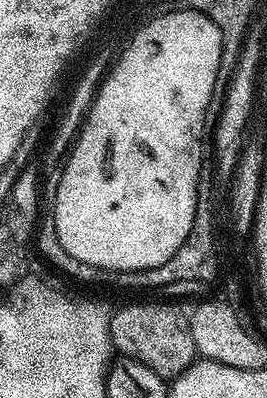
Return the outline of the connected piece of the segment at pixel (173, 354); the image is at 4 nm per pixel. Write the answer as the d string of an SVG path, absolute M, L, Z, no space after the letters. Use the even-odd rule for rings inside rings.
M126 304L110 317L110 343L121 355L148 366L170 382L195 363L196 353L187 313L170 304Z

